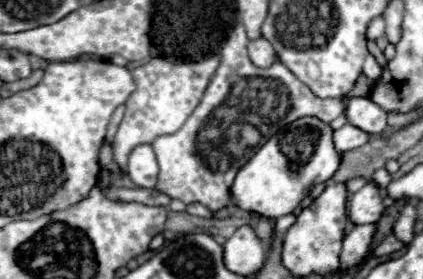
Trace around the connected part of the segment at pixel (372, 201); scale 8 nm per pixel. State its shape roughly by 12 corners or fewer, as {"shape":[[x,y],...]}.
{"shape":[[374,183],[348,201],[354,225],[376,223],[384,211]]}

